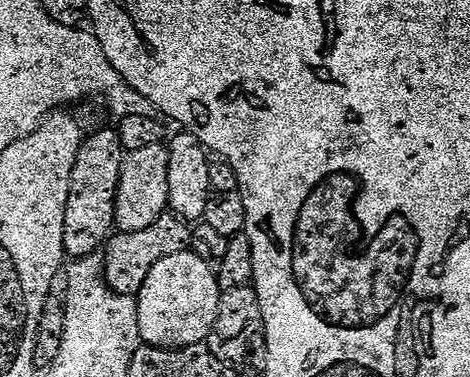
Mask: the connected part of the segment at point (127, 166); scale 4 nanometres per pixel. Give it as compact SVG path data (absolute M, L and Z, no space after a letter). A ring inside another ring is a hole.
M146 144L143 148L134 148L122 157L122 169L118 171L118 190L114 194L114 223L118 232L144 230L164 215L168 208L168 154L169 147L162 144Z

